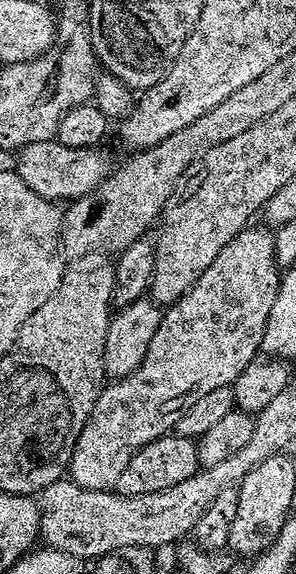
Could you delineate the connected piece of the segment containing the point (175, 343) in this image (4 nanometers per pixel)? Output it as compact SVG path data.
M251 227L231 245L224 247L224 251L220 251L220 259L216 259L216 263L212 263L212 267L199 279L202 289L198 289L198 293L190 292L187 295L190 301L182 298L186 309L175 305L163 316L162 326L142 369L124 381L111 384L103 392L70 465L69 476L79 489L97 493L117 490L132 459L141 449L173 434L192 409L212 392L231 388L238 376L262 353L258 337L238 337L238 329L242 329L242 333L258 329L258 321L267 317L266 309L272 309L278 298L280 268L275 253L275 234L266 229Z

